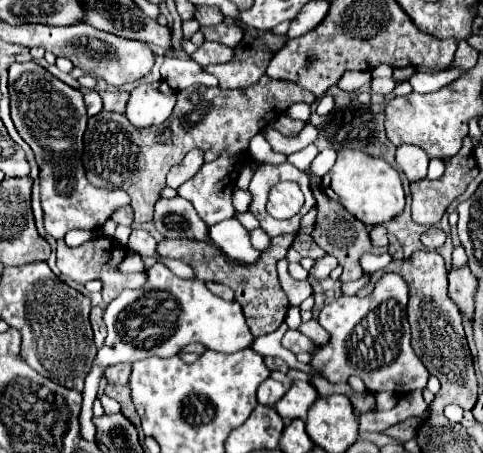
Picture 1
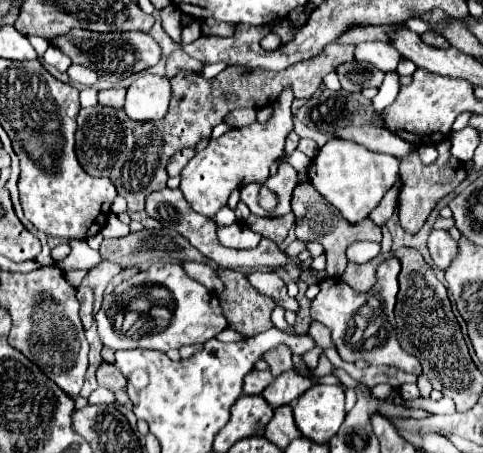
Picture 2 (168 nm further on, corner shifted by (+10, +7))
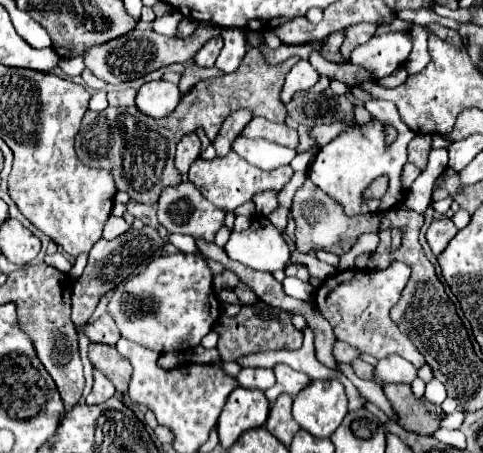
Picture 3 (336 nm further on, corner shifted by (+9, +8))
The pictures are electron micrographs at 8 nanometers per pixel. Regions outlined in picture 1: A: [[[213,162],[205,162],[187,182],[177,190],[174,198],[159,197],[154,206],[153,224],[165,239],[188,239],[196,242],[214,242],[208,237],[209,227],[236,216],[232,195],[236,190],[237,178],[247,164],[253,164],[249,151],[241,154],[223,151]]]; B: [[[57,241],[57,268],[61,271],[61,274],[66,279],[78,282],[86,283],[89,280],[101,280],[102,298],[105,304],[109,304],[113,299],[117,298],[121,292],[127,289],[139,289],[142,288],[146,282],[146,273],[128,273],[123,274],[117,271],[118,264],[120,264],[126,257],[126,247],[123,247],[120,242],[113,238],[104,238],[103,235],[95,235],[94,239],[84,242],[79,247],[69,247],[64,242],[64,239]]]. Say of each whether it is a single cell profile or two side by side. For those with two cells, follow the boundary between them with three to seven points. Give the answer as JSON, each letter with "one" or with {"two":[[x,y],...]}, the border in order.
{"A":{"two":[[177,195],[184,197],[209,226]]},"B":"one"}

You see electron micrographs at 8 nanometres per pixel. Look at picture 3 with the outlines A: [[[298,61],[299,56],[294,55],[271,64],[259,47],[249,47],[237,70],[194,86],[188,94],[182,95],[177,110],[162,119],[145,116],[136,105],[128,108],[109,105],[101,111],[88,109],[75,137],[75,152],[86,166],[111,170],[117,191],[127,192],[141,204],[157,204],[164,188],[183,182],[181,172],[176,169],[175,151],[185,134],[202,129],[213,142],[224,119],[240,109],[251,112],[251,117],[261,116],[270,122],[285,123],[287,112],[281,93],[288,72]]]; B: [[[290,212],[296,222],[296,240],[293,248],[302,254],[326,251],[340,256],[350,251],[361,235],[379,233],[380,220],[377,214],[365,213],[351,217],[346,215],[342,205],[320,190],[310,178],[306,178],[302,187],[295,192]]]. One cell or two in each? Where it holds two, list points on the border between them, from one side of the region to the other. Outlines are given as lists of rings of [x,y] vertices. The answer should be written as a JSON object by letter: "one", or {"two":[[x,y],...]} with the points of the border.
{"A":"one","B":"one"}

